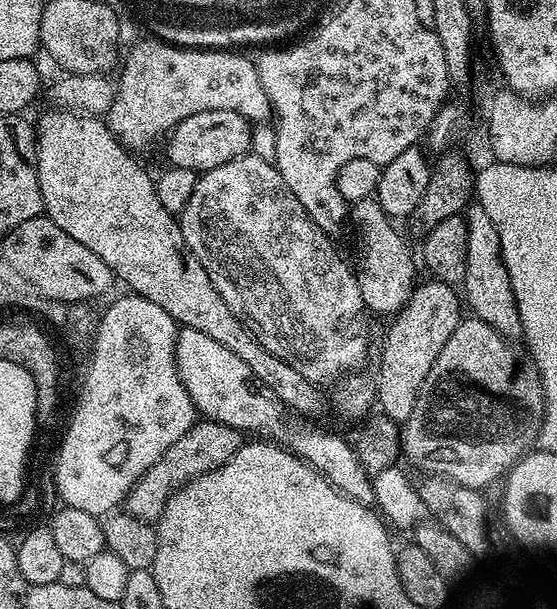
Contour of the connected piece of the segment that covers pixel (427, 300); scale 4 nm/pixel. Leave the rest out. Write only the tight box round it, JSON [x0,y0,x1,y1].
[373,280,461,424]

